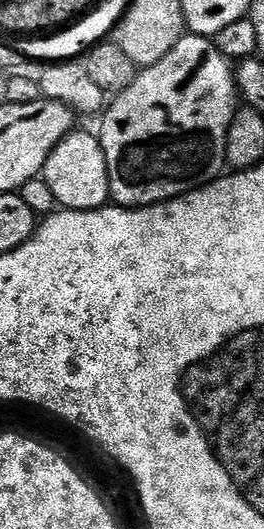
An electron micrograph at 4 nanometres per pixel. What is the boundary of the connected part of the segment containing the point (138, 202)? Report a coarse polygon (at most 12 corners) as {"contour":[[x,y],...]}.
{"contour":[[178,37],[102,109],[112,205],[182,196],[232,119],[208,37]]}

